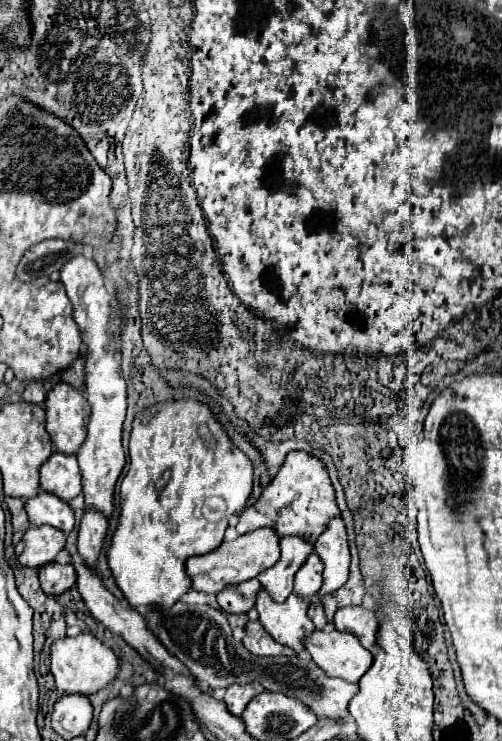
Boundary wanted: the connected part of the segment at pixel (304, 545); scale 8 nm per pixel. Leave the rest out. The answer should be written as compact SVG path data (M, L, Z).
M285 536L279 540L279 546L279 562L257 576L261 586L267 588L275 602L287 600L287 596L293 592L293 576L305 564L307 556L313 552L313 546L301 536Z

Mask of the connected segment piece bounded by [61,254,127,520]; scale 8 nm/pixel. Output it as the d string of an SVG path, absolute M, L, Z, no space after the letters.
M83 254L69 258L63 264L61 282L67 290L69 300L73 302L73 308L75 308L73 316L75 316L75 322L79 324L81 338L83 338L83 350L87 354L85 392L87 392L87 400L91 406L91 416L89 416L87 440L77 456L81 476L83 476L85 508L101 512L109 520L115 510L115 506L113 506L115 482L125 466L125 452L121 446L121 430L123 430L123 420L125 420L125 412L127 412L127 384L125 384L123 376L119 374L117 344L107 332L113 296L105 288L99 266Z

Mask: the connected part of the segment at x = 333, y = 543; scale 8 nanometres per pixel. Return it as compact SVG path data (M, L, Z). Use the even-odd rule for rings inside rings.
M335 516L329 520L323 536L315 542L315 554L325 564L323 570L323 588L321 596L327 592L335 592L343 586L343 580L347 580L347 568L349 568L349 546L347 546L347 532L341 516Z

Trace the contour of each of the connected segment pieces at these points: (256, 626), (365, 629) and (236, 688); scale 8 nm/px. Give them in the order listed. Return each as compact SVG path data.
M249 622L247 624L247 636L243 640L245 648L257 656L293 656L295 650L289 646L283 646L279 642L275 642L269 632L261 626L261 622Z
M345 606L335 614L333 624L337 630L355 634L367 650L375 648L379 622L373 610L367 610L363 606Z
M255 682L253 684L233 684L225 692L225 704L227 704L231 714L241 716L245 706L261 692L263 692L263 686L255 684Z

